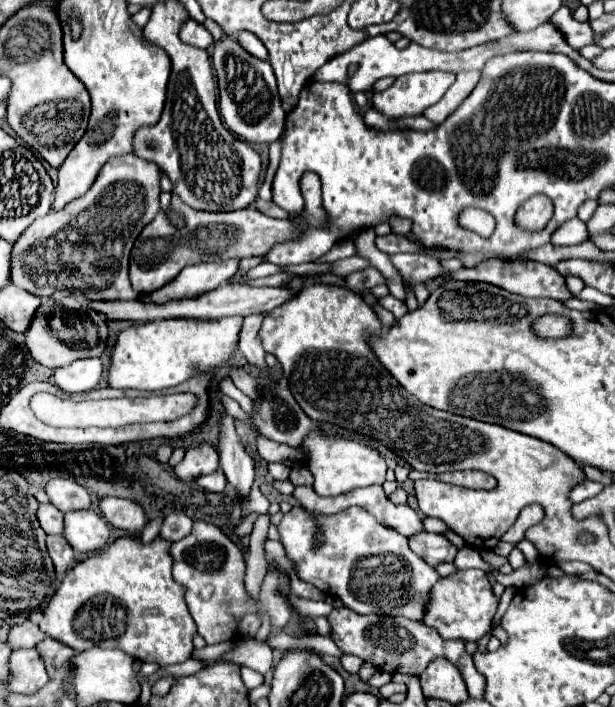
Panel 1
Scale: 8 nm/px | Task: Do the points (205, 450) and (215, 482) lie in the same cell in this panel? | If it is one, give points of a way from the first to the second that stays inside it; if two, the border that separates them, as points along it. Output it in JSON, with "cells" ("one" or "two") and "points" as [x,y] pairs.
{"cells":"two","points":[[192,482],[193,479],[198,478],[198,476],[211,474],[212,472],[215,472],[216,470],[220,469]]}

